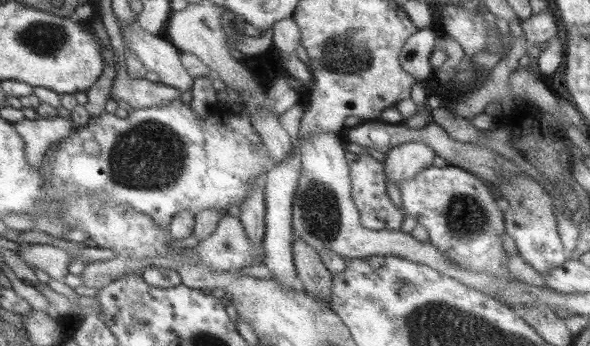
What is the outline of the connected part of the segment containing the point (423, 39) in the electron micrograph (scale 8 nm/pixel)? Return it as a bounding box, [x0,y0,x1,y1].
[399,26,439,80]

